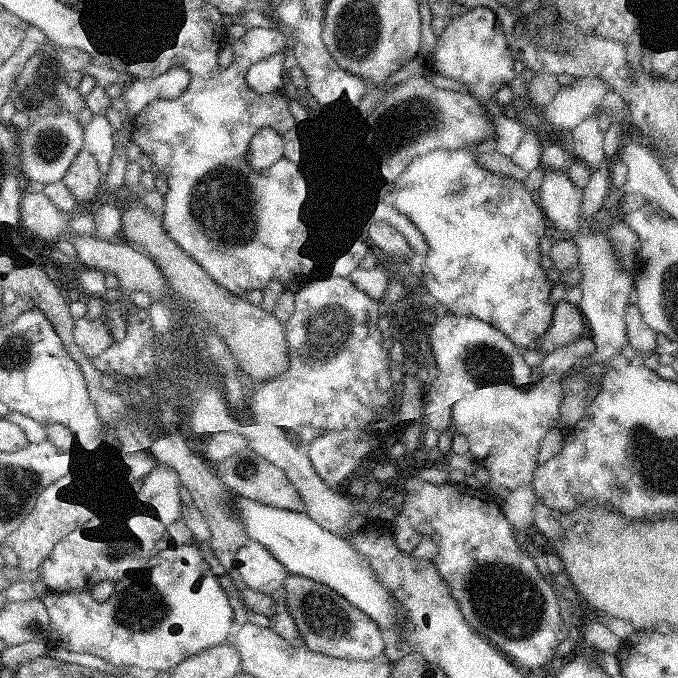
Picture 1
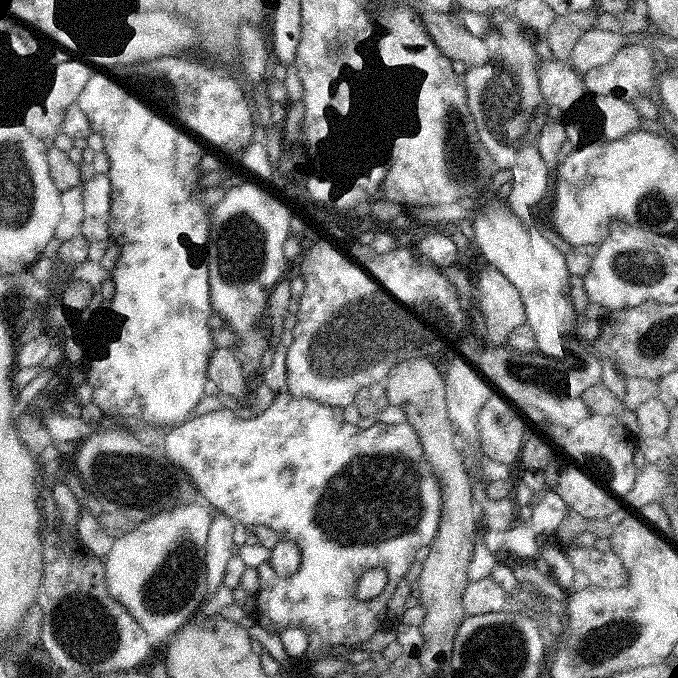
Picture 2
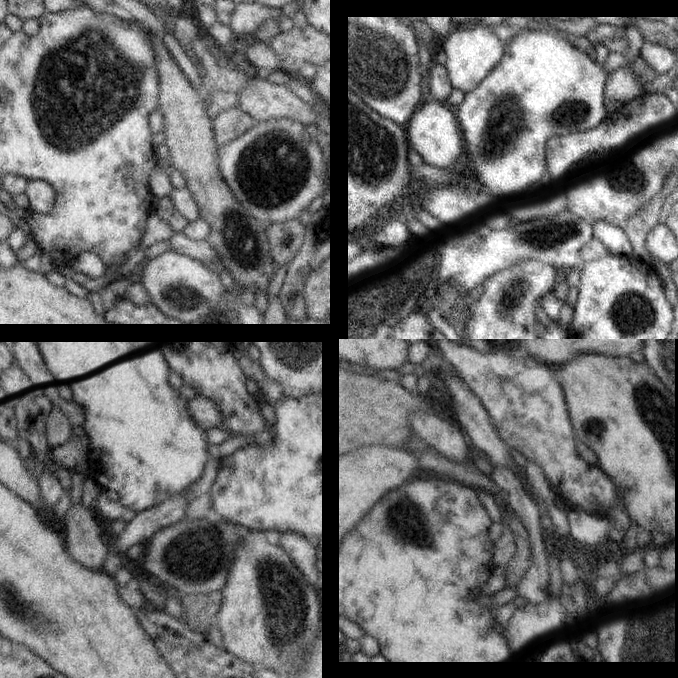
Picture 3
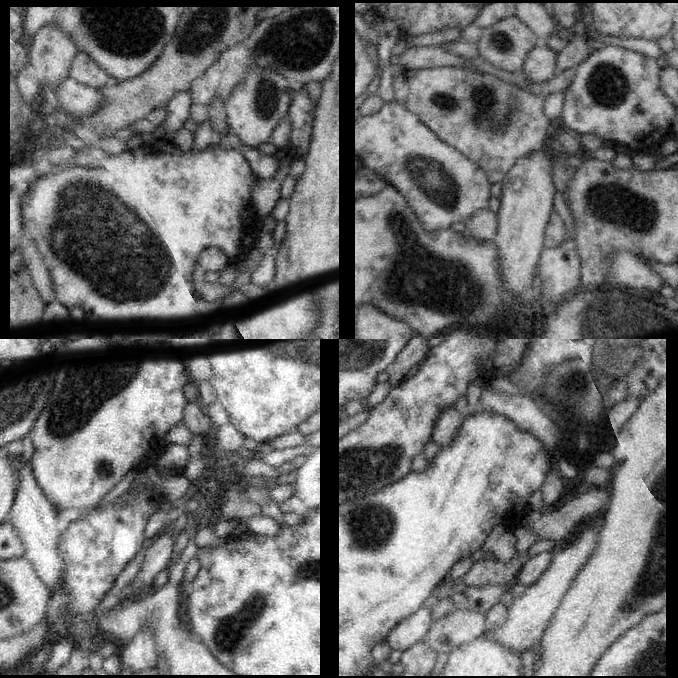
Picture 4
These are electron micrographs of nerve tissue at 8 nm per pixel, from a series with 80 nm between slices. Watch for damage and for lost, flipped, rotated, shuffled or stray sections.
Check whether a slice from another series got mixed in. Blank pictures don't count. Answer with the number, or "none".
none

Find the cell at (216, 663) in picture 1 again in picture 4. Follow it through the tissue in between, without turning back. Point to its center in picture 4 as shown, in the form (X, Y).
(374, 333)

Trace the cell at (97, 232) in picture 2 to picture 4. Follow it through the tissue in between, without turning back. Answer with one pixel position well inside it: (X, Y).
(413, 627)

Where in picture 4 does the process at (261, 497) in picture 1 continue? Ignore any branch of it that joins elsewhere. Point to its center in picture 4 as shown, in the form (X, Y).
(559, 269)

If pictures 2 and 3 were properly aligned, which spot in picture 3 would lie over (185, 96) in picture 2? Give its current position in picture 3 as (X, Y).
(417, 518)

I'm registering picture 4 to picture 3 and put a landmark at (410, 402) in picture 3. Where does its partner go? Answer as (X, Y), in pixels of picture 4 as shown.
(126, 662)

